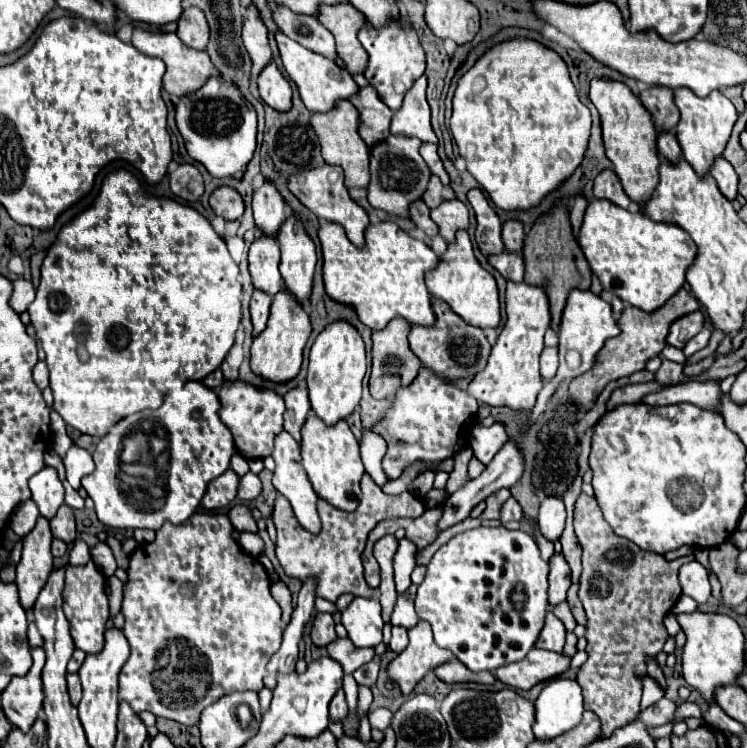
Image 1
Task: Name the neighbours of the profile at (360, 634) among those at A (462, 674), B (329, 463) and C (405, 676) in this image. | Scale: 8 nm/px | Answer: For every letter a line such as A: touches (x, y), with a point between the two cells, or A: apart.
A: apart
B: apart
C: apart

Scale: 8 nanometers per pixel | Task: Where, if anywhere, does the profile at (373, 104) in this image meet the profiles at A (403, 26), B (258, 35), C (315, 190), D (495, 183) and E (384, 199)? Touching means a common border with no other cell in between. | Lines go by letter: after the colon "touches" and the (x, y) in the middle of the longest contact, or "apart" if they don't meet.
A: touches (380, 97)
B: apart
C: apart
D: apart
E: touches (381, 141)

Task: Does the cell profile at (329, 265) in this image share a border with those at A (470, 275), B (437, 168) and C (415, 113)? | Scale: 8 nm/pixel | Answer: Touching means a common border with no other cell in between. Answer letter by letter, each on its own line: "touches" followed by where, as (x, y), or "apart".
A: touches (424, 276)
B: apart
C: apart

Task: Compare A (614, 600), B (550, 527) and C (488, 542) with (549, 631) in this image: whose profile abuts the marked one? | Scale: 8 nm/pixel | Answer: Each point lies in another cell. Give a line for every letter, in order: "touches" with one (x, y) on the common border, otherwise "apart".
A: apart
B: apart
C: touches (541, 628)

